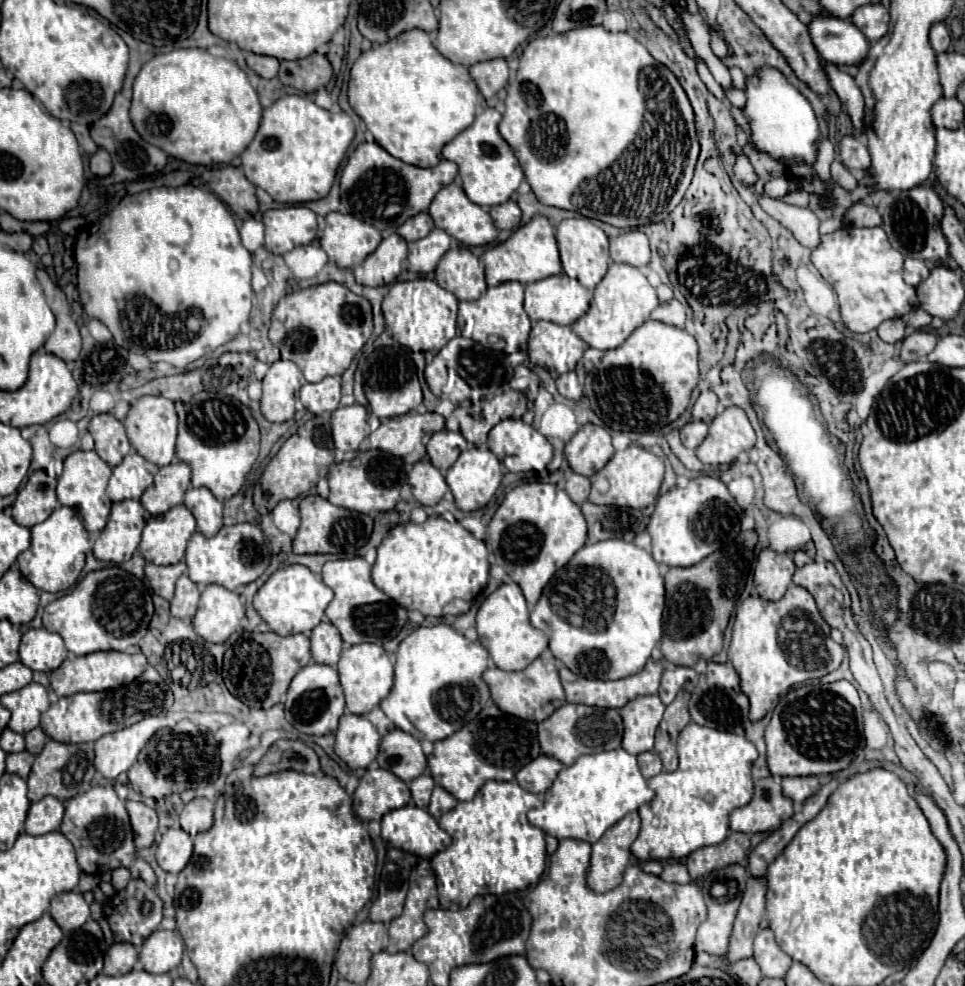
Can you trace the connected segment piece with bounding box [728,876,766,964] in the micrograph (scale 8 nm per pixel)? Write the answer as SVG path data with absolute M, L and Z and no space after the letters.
M748 878L748 888L742 898L742 906L734 920L728 962L734 964L742 958L752 956L754 934L758 934L758 926L766 906L766 878Z

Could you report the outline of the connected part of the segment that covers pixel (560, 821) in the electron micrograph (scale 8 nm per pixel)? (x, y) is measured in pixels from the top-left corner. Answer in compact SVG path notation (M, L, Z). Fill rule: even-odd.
M624 748L598 754L584 754L572 766L562 768L552 788L546 792L542 806L544 808L542 830L558 840L574 838L594 844L620 818L624 818L628 812L638 810L652 798L654 792L648 788L644 776L640 774L636 756L628 754Z

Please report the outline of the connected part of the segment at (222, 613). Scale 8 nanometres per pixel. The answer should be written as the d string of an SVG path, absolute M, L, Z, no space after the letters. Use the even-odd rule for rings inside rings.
M210 584L200 596L198 610L192 618L194 632L206 642L220 644L238 630L244 620L244 604L236 592L220 584Z

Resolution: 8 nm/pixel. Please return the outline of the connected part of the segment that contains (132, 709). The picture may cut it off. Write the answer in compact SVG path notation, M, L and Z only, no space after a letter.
M148 666L142 676L138 676L134 682L126 686L118 686L114 690L104 690L104 692L78 692L78 694L60 698L42 714L40 728L56 742L66 742L66 744L94 742L104 734L132 726L144 716L166 712L172 706L172 702L174 702L174 696L170 694L170 688L166 686L166 682L160 678L160 674L152 666Z

